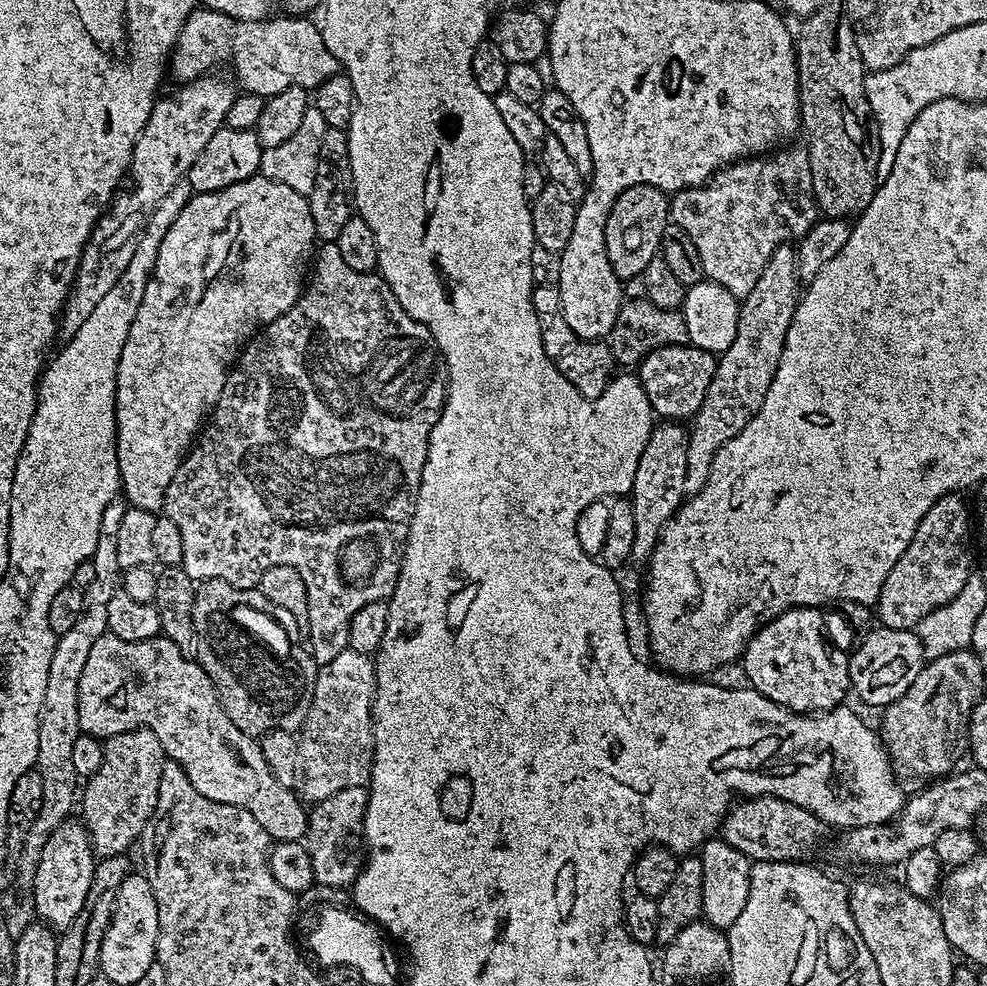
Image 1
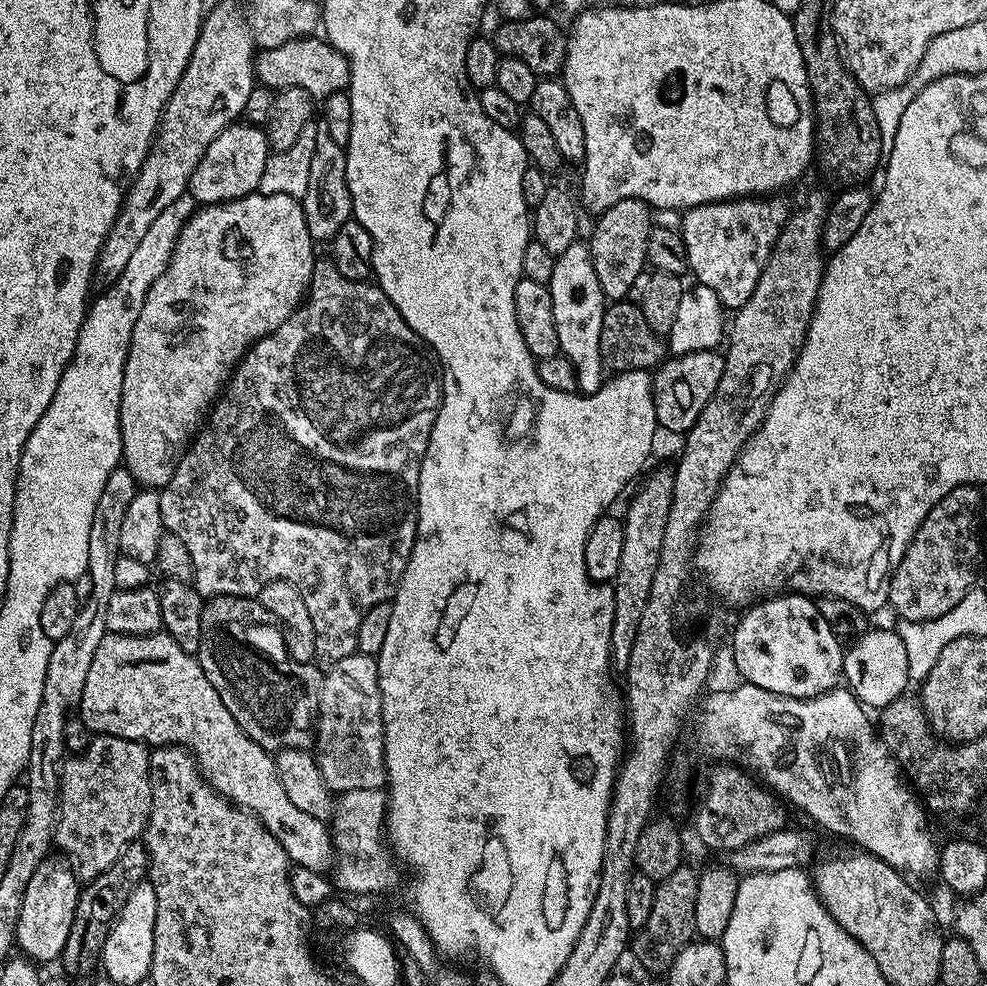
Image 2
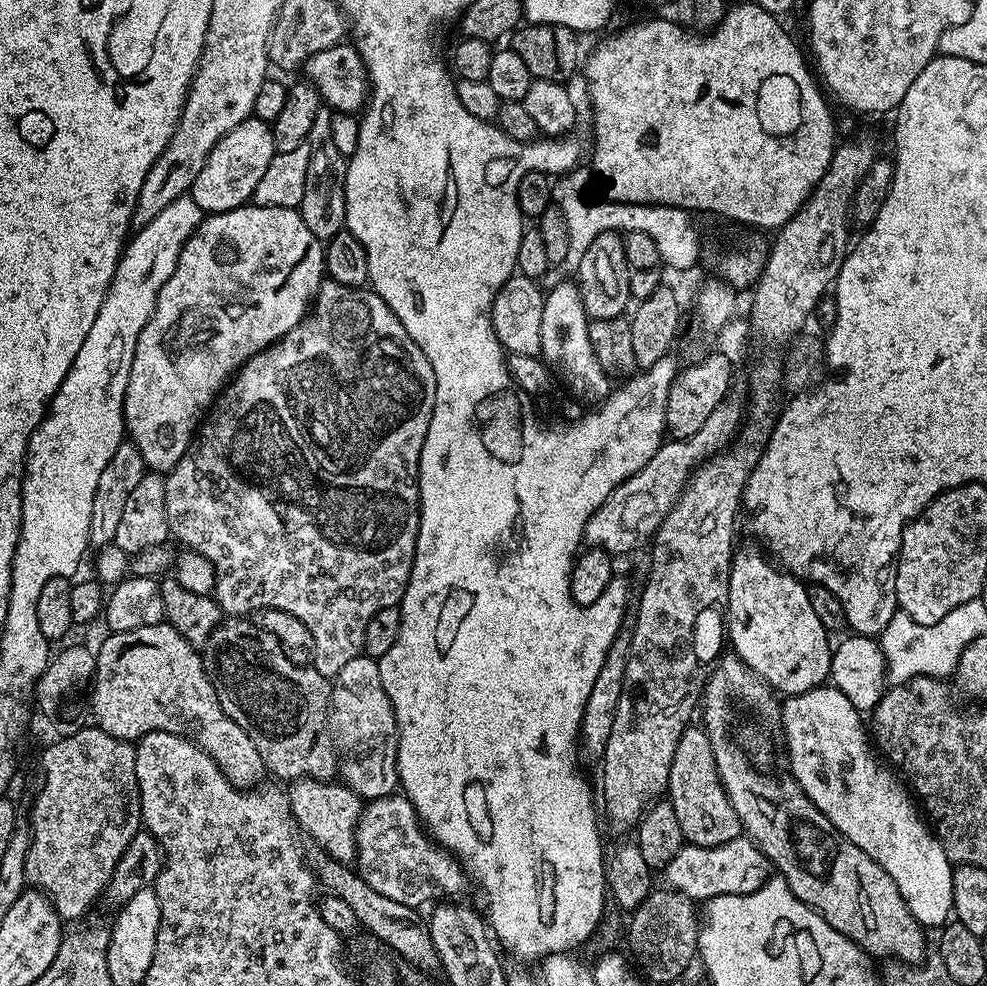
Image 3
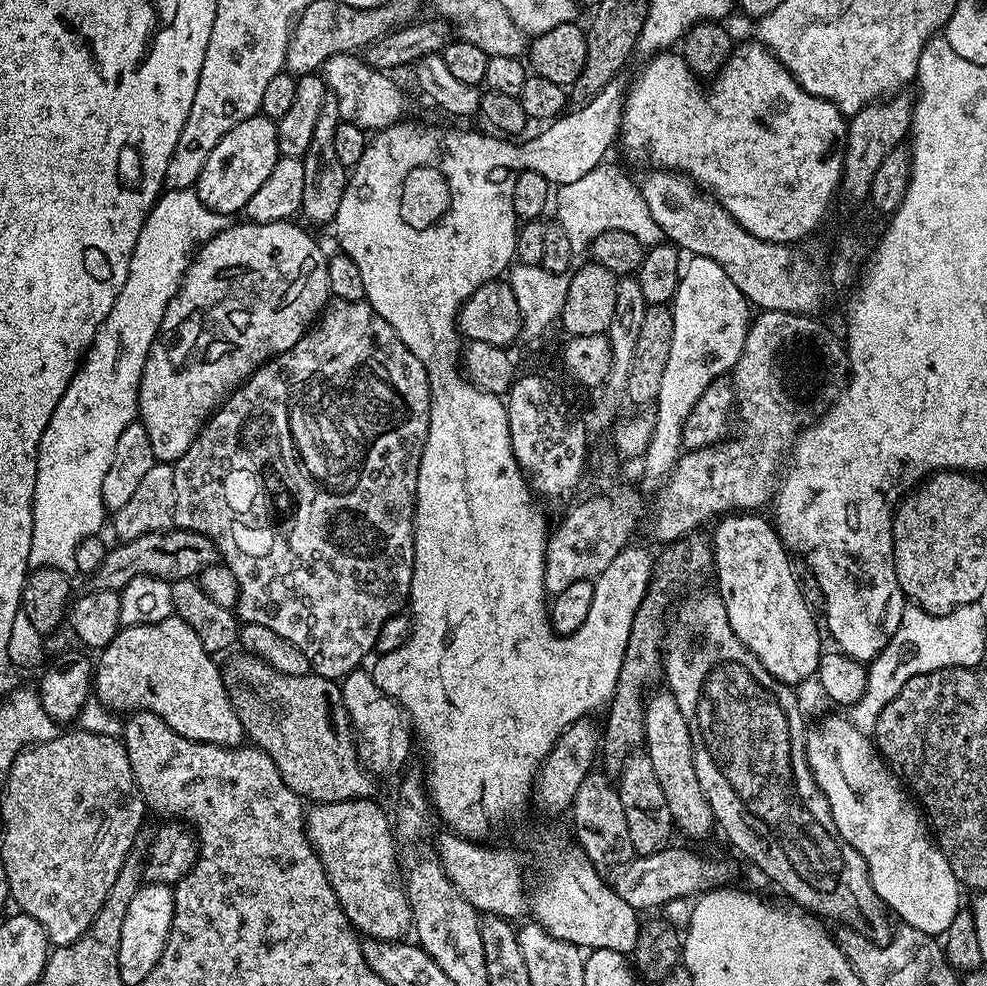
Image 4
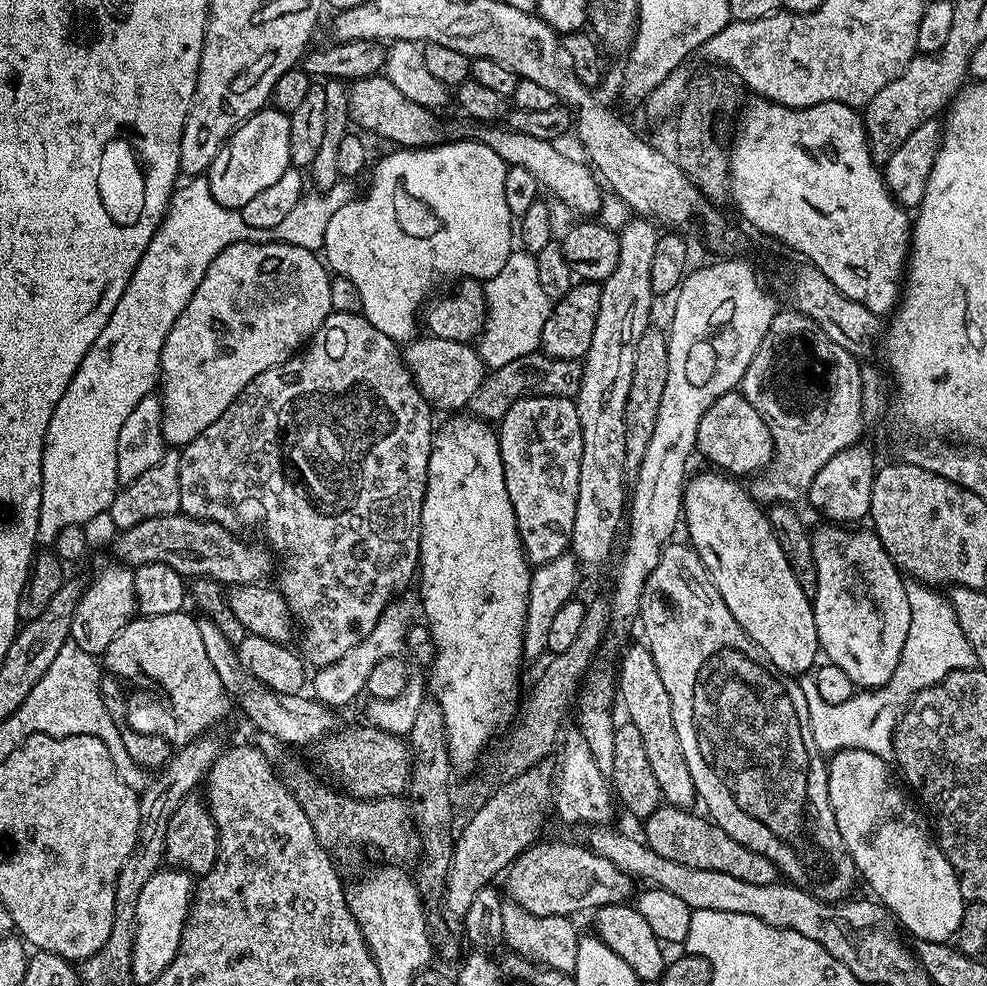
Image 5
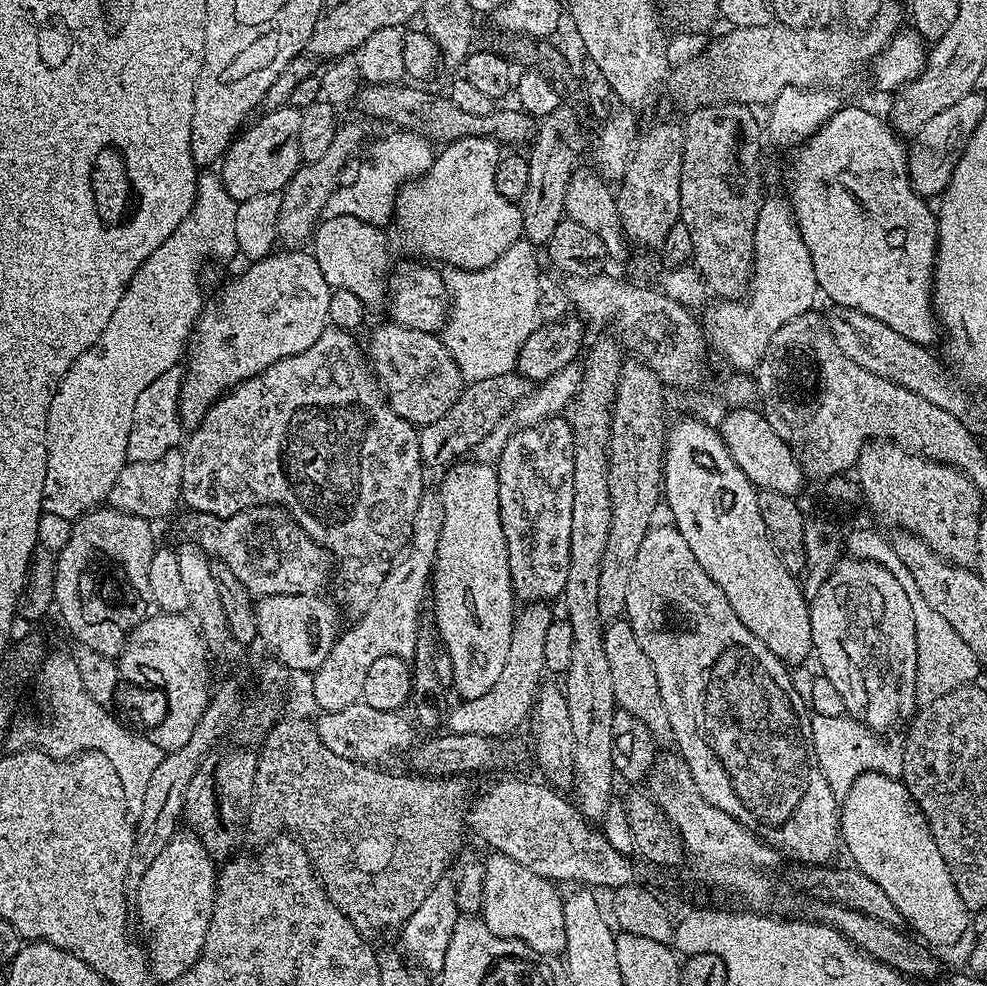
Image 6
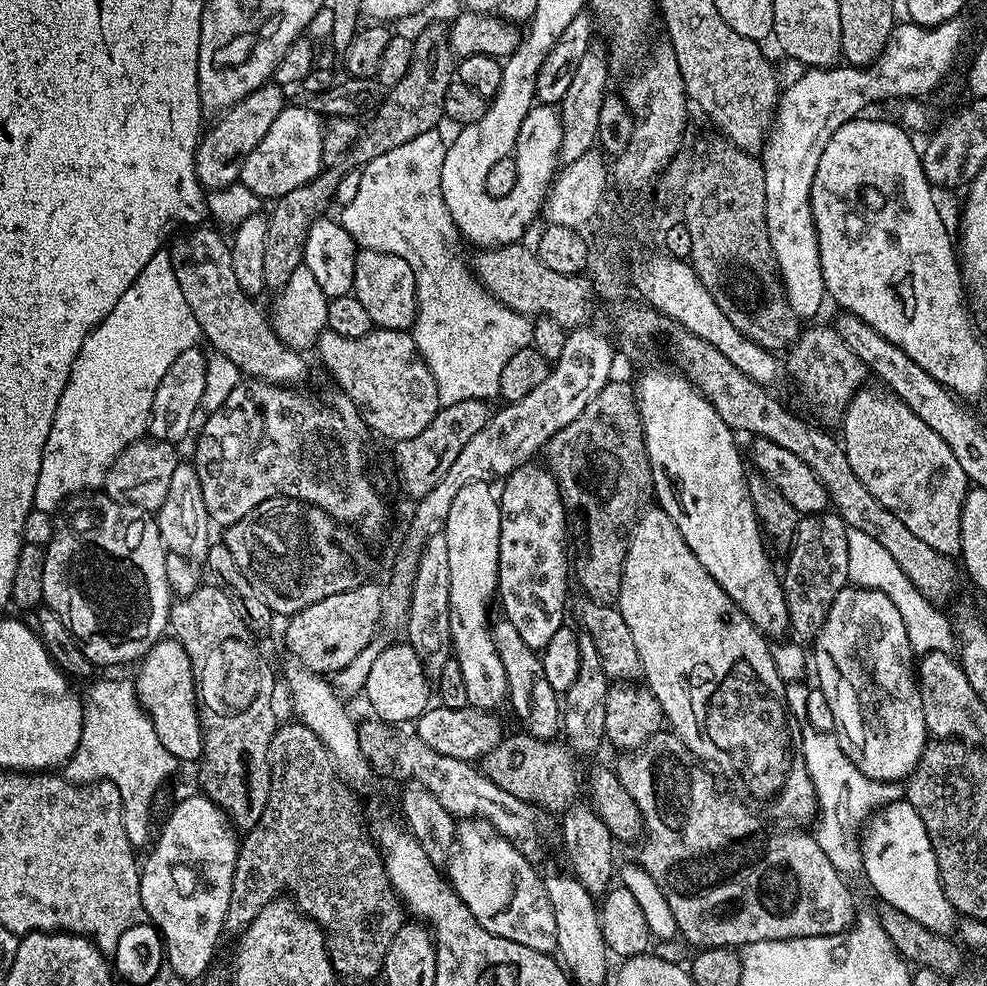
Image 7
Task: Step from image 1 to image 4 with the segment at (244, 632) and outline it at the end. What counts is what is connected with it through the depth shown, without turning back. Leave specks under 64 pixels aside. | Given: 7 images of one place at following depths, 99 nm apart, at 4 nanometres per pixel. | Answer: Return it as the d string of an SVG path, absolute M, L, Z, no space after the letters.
M241 655L227 657L228 665L225 663L222 668L224 685L247 739L271 758L278 774L282 774L282 782L286 782L296 796L317 804L375 797L378 780L360 763L356 733L352 721L348 719L340 684L315 674L291 676L280 673L257 655Z

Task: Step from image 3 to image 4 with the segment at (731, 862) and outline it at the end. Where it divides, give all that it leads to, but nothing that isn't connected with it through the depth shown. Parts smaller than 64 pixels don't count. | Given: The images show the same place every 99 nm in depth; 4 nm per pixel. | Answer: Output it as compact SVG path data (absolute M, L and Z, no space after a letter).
M669 846L649 856L636 856L628 864L611 869L610 876L610 886L622 902L630 902L637 910L660 910L672 899L696 898L727 885L732 876L732 864L728 860L715 860L712 856L699 856L696 852Z

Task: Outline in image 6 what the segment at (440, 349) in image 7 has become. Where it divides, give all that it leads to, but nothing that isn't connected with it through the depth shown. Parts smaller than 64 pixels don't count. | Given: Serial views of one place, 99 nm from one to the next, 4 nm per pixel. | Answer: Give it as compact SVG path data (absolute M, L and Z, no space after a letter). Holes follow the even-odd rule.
M392 130L389 136L378 141L368 152L364 161L359 161L360 173L354 182L340 184L325 204L325 217L353 216L367 224L384 226L398 208L398 197L407 180L415 181L428 171L434 159L434 144L427 137L403 130ZM521 238L489 268L443 269L450 303L442 339L465 381L498 378L498 374L513 371L522 342L541 323L538 306L541 277L536 276L536 252L533 245Z

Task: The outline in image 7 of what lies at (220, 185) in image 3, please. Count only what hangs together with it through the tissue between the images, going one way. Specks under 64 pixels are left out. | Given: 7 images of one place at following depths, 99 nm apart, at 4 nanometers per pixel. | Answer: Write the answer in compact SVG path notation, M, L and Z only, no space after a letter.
M303 106L288 107L281 107L278 118L274 118L270 130L266 130L266 138L262 138L262 142L258 142L254 150L250 150L240 171L239 183L244 184L253 196L265 196L269 202L296 190L303 184L310 183L325 167L322 117Z

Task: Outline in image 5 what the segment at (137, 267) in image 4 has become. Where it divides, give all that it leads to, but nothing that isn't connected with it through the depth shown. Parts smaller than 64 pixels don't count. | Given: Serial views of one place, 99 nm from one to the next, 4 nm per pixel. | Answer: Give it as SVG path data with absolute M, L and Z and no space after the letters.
M207 175L185 179L172 193L166 214L154 238L150 238L150 246L146 246L126 290L122 290L122 298L118 298L118 306L114 306L106 330L98 334L86 358L82 358L50 418L42 458L42 506L38 526L41 545L51 545L66 526L88 526L95 516L103 517L107 513L118 491L118 434L126 418L130 418L130 410L134 410L142 398L153 395L157 387L160 355L166 334L170 334L170 326L174 326L178 314L186 310L186 302L190 302L194 290L198 290L198 282L202 282L210 262L214 262L226 246L245 239L249 232L239 210L222 206L222 202L210 194Z

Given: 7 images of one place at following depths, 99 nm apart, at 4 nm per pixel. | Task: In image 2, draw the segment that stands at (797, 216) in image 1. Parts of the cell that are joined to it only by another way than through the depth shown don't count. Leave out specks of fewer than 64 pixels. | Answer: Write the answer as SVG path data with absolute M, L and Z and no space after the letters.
M780 194L767 198L719 200L689 208L681 215L678 231L684 240L688 266L695 283L710 286L725 309L746 306L772 253L778 234L788 221L790 207Z

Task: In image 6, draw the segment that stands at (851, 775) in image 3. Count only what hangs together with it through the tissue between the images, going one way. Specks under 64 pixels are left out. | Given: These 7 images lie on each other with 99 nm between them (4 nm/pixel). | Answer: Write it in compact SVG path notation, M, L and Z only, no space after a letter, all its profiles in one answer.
M875 770L863 772L842 798L840 834L843 847L846 852L848 848L852 855L851 863L870 878L874 878L874 882L878 882L882 890L886 890L890 902L894 902L901 917L905 921L912 920L911 931L921 941L937 946L936 944L956 944L963 938L964 931L970 928L969 913L950 878L950 870L942 853L938 851L938 842L934 842L928 820L916 804L916 799L908 793L903 779Z

